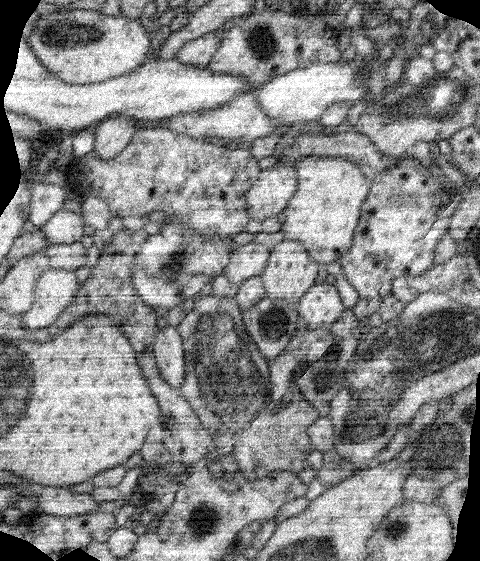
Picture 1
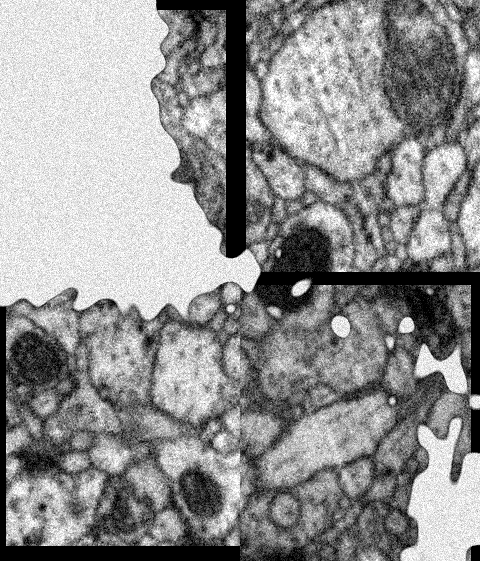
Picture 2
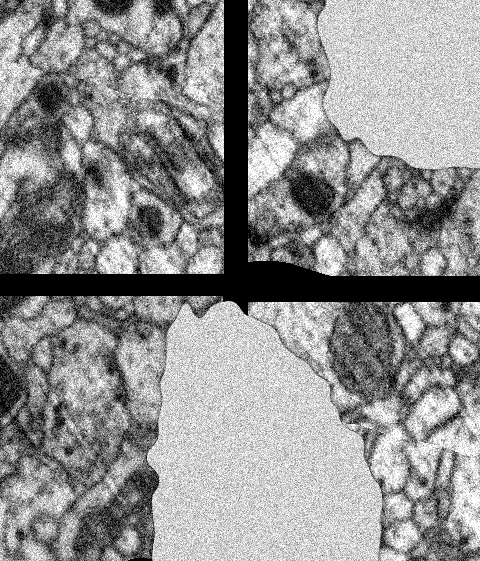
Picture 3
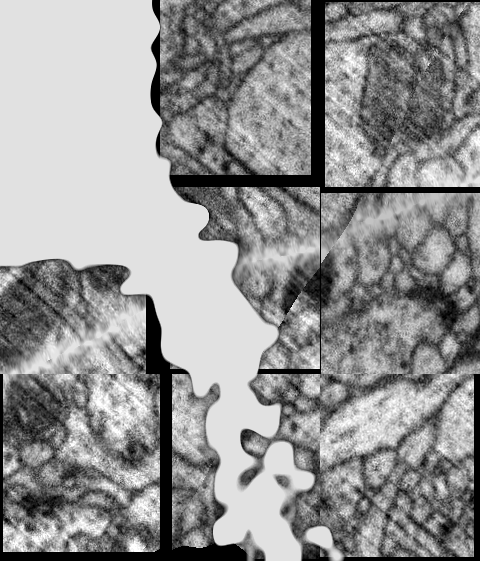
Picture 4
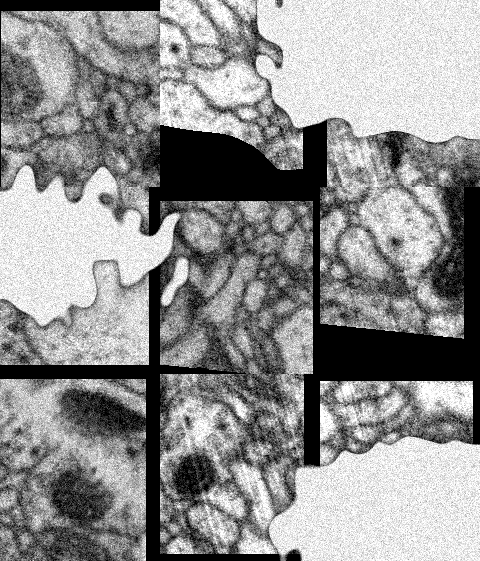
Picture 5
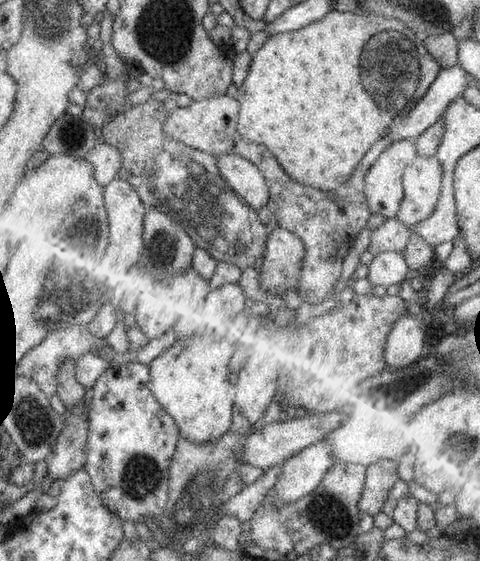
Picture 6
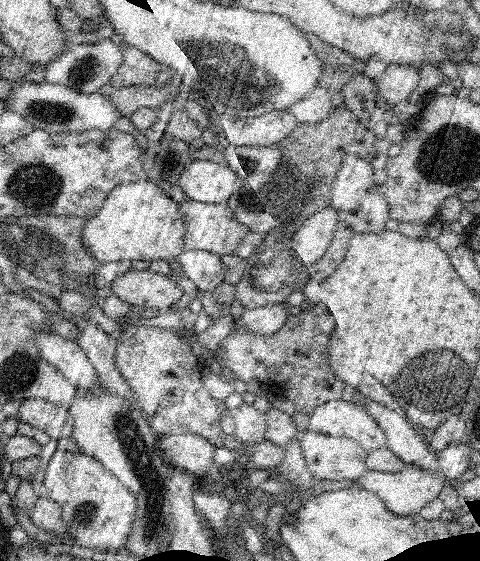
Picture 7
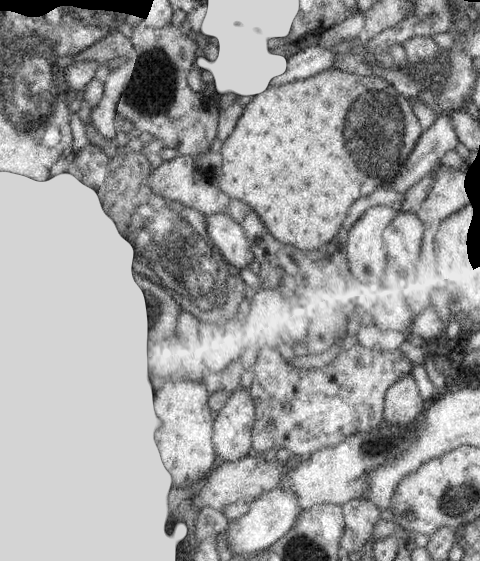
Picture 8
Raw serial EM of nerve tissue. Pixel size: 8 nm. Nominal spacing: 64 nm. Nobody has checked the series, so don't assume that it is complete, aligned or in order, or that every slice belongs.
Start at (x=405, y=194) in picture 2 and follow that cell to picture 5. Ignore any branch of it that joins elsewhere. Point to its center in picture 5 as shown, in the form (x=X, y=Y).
(x=176, y=5)

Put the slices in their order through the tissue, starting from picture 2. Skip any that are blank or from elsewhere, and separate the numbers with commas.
2, 4, 1, 3, 8, 6, 7, 5

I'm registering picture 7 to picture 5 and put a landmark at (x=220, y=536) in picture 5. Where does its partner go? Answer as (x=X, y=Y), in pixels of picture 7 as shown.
(x=58, y=428)

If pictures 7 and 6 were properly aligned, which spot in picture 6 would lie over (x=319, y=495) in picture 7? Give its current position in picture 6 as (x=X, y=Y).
(x=458, y=209)

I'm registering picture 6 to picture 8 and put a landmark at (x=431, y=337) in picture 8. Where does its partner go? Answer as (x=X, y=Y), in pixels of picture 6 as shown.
(x=432, y=284)

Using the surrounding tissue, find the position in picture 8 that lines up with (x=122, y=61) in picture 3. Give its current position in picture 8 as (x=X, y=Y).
(x=159, y=157)

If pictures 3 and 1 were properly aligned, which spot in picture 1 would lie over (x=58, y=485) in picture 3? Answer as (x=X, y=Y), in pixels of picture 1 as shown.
(x=460, y=152)

